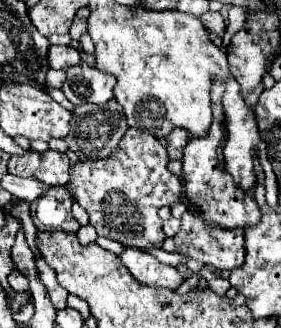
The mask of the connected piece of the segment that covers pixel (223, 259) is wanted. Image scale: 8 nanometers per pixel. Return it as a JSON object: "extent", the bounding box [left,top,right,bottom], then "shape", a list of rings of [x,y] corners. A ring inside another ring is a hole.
{"extent":[162,212,244,272],"shape":[[[186,212],[182,216],[182,230],[174,238],[166,238],[162,248],[166,252],[176,252],[176,254],[182,254],[186,258],[196,258],[204,264],[214,266],[220,272],[234,270],[234,268],[240,268],[244,264],[244,230],[242,228],[224,230],[224,228],[206,226],[196,214]]]}

